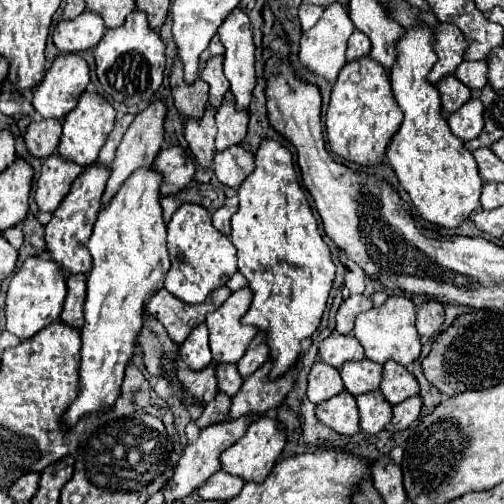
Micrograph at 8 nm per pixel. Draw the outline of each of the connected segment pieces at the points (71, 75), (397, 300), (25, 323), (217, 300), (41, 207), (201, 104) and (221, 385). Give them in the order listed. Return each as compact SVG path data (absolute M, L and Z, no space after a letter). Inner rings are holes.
M74 53L58 55L52 67L46 71L44 81L34 89L32 105L44 119L64 119L70 113L70 109L78 105L78 99L86 91L88 83L90 83L88 63L80 55L74 55Z
M390 295L382 307L358 315L354 325L354 337L364 347L366 357L380 365L386 363L388 359L394 359L400 365L408 365L416 361L420 355L420 335L414 327L414 313L416 313L414 303L408 297Z
M40 257L26 259L24 265L18 269L18 273L10 279L10 287L6 295L6 331L14 333L20 339L30 339L40 329L58 321L66 297L64 281L66 279L58 263Z
M220 287L212 291L204 303L188 305L176 299L174 295L170 295L166 289L162 289L148 303L148 313L164 325L164 329L168 331L168 337L176 345L182 345L184 339L190 335L190 331L198 327L198 323L204 323L206 315L210 311L216 311L230 295L232 291L228 287Z
M50 155L42 165L42 173L36 183L34 201L38 205L38 211L54 213L80 173L82 167L78 167L76 163L62 161L60 155Z
M178 59L170 75L170 89L178 113L186 119L200 121L208 105L208 85L202 79L198 79L194 85L186 85L182 77L182 63Z
M228 363L216 367L216 379L218 379L218 391L226 393L228 397L234 397L244 383L240 373L236 371L236 365L228 365Z

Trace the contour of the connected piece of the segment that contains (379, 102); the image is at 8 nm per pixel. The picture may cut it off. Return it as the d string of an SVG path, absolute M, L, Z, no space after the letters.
M370 57L346 63L340 71L326 111L326 133L330 149L346 161L372 167L384 161L386 147L402 123L402 111L394 101L388 71Z

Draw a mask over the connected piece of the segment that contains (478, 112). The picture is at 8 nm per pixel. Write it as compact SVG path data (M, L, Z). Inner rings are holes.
M472 97L470 101L466 101L458 111L454 111L448 117L448 127L450 131L462 139L462 141L470 141L476 139L484 127L484 119L482 119L482 103L478 97Z

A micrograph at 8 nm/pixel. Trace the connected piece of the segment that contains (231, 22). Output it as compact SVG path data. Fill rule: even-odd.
M242 9L232 11L226 21L218 29L218 37L222 45L226 47L224 51L224 75L230 81L230 91L236 97L236 109L248 111L250 101L252 101L252 91L256 87L256 71L254 71L254 43L252 43L252 29L248 15Z

